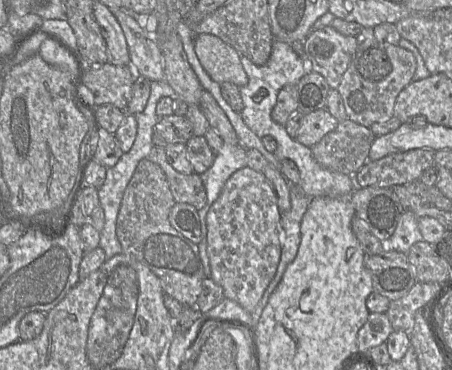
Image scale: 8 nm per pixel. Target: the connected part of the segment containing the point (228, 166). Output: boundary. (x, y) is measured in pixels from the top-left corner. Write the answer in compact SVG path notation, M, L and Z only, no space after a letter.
M224 142L219 152L215 153L212 166L200 174L207 194L205 206L198 210L201 223L201 241L198 244L198 248L205 277L212 277L210 260L207 253L207 213L211 205L219 197L230 176L237 170L247 166L247 150L240 144L232 145Z

